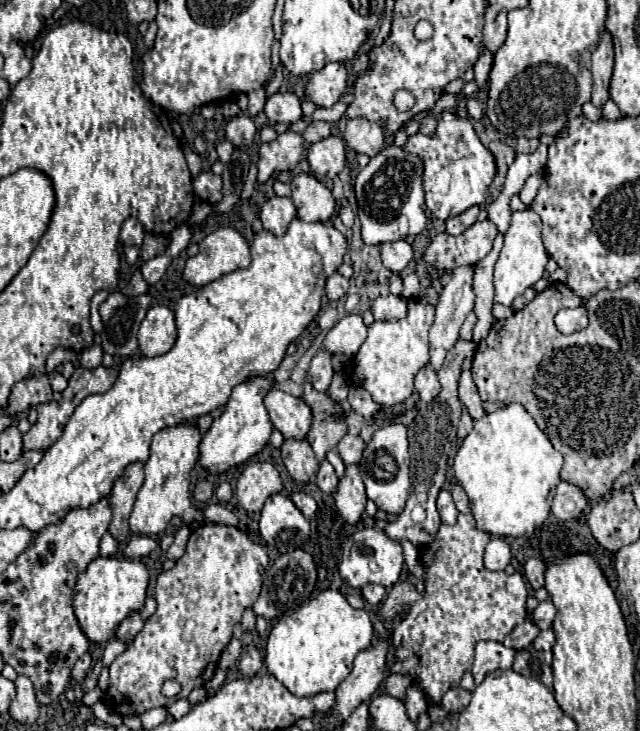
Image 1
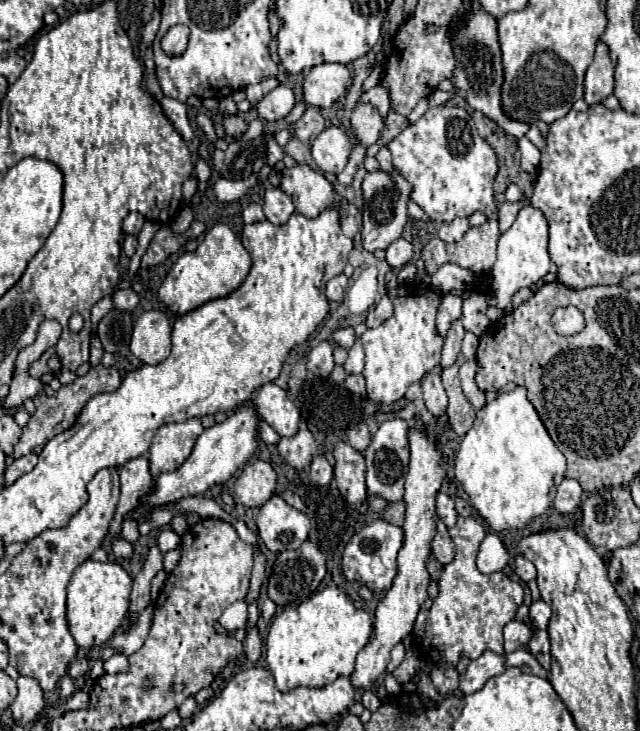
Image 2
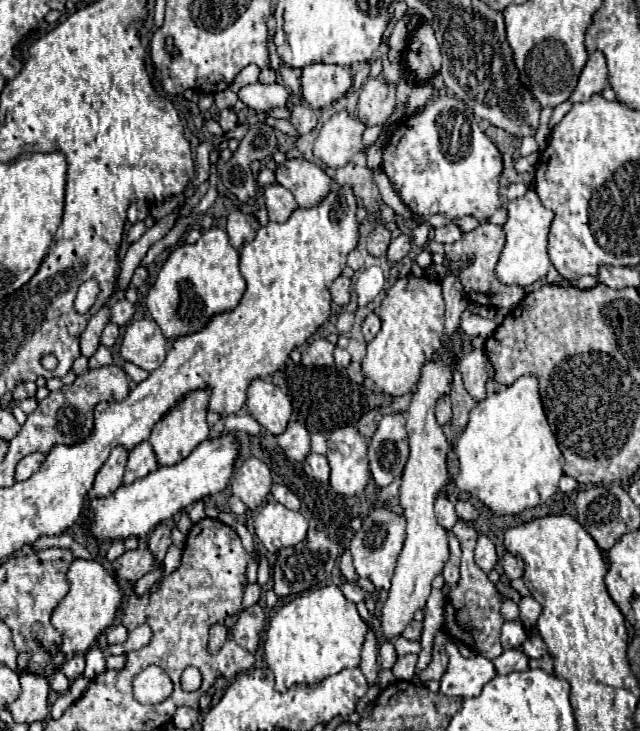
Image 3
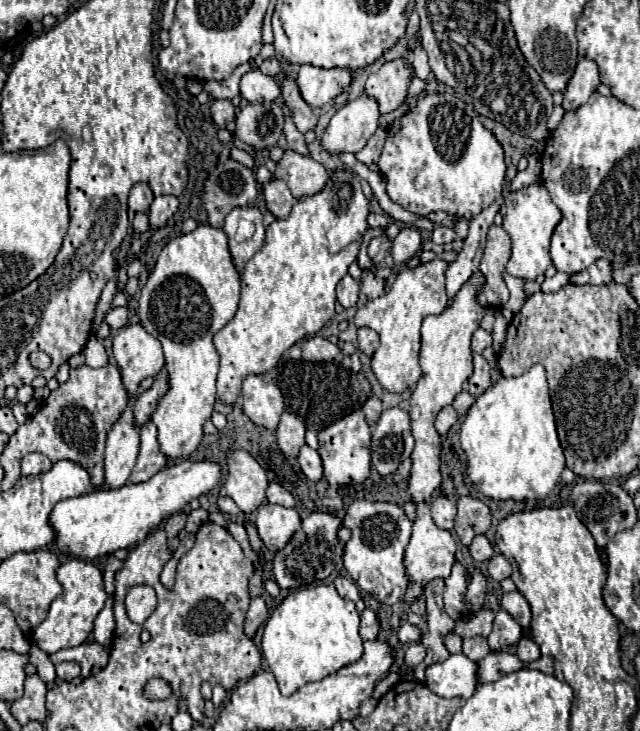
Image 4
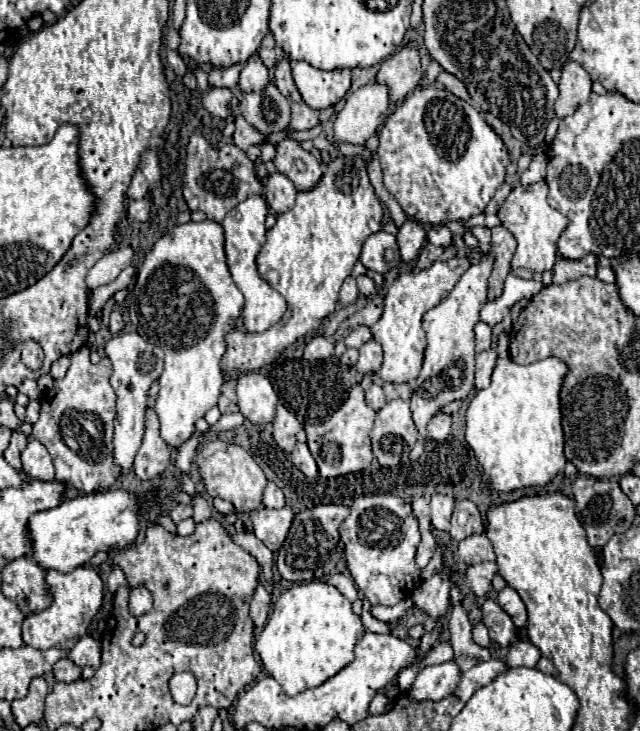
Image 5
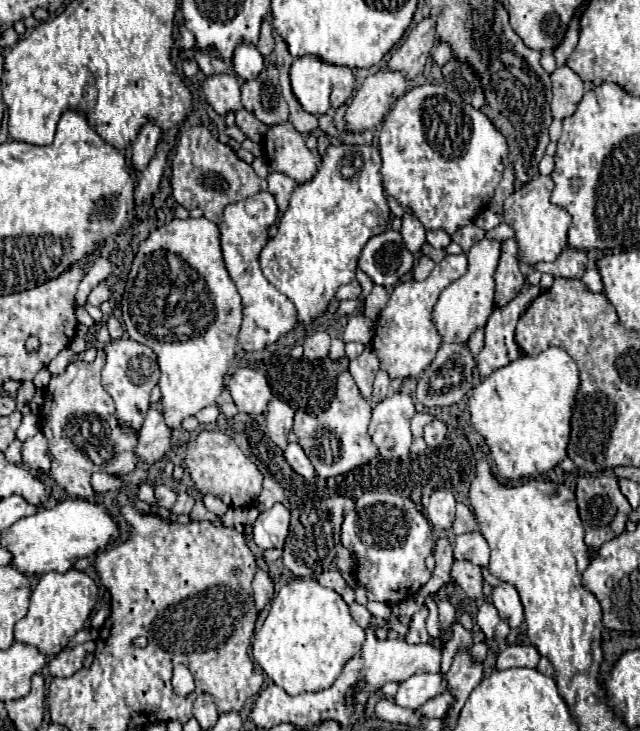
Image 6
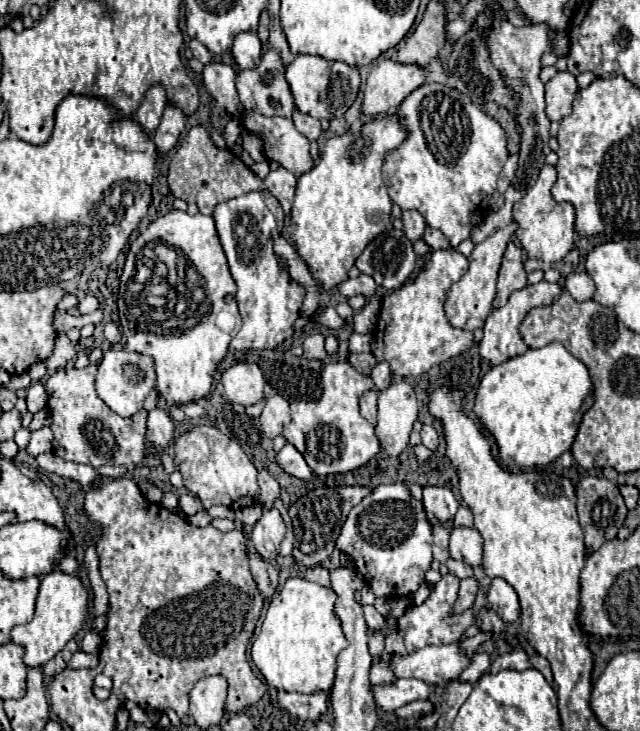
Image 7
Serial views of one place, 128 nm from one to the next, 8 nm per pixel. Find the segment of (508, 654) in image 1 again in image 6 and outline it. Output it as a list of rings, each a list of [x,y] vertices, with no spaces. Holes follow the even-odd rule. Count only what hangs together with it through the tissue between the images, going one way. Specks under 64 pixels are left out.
[[[414,674],[408,680],[404,680],[394,696],[394,702],[398,706],[418,710],[424,702],[432,700],[434,696],[442,694],[444,678],[442,674]]]

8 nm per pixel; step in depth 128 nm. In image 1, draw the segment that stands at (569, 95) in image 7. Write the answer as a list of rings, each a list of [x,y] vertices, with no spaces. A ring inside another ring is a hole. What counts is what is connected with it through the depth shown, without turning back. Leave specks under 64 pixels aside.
[[[604,32],[602,42],[592,54],[592,94],[591,102],[602,109],[609,99],[609,83],[614,66],[614,48],[612,48],[612,36],[610,32]]]

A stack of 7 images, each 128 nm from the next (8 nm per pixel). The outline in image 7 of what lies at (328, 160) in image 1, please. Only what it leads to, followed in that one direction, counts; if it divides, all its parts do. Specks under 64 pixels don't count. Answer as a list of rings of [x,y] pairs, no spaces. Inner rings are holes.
[[[396,60],[378,62],[366,80],[362,114],[366,118],[394,114],[398,104],[424,84],[424,76],[426,70],[414,64],[400,64]]]

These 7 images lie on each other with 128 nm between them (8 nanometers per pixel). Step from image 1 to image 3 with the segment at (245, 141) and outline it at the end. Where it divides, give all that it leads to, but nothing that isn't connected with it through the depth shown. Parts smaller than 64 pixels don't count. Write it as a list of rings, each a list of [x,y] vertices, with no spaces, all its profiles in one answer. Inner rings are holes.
[[[222,110],[220,112],[220,126],[222,126],[222,130],[224,132],[228,132],[228,130],[234,130],[236,126],[238,126],[238,118],[236,118],[236,114],[234,114],[234,110]]]

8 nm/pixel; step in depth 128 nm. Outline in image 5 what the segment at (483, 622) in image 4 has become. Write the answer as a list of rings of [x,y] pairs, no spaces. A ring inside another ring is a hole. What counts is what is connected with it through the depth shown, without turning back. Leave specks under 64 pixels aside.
[[[478,622],[478,624],[472,626],[472,638],[474,638],[474,642],[480,644],[480,646],[488,646],[488,644],[490,644],[488,628],[486,628],[482,622]]]

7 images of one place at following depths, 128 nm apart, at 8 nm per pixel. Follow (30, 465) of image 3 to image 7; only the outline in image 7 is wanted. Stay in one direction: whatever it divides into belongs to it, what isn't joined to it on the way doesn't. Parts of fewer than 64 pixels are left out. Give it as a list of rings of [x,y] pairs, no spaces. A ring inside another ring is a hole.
[[[48,426],[32,432],[32,438],[26,446],[26,452],[30,456],[38,456],[38,454],[44,454],[44,452],[52,452],[52,430]]]

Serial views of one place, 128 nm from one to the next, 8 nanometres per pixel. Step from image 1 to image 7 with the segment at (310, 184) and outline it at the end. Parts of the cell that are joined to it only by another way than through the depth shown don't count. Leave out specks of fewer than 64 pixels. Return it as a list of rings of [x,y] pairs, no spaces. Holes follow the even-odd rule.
[[[244,112],[242,124],[246,130],[260,136],[266,160],[278,162],[296,178],[314,166],[308,152],[308,140],[296,130],[290,118],[266,118],[258,112]]]

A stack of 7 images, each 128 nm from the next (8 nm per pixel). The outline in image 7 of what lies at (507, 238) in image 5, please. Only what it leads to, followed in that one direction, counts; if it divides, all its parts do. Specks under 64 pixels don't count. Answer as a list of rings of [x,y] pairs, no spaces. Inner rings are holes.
[[[510,242],[504,252],[502,268],[498,274],[498,294],[494,300],[494,308],[496,308],[496,302],[498,302],[498,306],[504,306],[508,302],[510,294],[524,286],[526,286],[526,272],[522,266],[522,252]]]

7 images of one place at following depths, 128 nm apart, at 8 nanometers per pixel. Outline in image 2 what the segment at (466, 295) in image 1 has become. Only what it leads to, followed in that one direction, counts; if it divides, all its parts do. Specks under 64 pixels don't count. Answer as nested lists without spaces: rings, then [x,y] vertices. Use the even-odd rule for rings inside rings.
[[[444,294],[438,314],[436,314],[436,332],[438,336],[446,336],[448,328],[452,326],[454,320],[458,320],[462,316],[462,298],[454,296],[454,294]]]

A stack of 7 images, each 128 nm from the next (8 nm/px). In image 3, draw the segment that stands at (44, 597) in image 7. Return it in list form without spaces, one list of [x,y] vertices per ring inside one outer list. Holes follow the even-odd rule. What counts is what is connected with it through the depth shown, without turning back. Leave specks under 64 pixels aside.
[[[74,560],[68,570],[68,582],[70,592],[64,596],[64,600],[58,604],[52,624],[58,632],[64,634],[62,652],[66,656],[74,654],[86,654],[90,646],[96,642],[96,638],[114,624],[118,608],[122,606],[122,590],[114,576],[108,574],[108,570],[100,562],[90,560]]]

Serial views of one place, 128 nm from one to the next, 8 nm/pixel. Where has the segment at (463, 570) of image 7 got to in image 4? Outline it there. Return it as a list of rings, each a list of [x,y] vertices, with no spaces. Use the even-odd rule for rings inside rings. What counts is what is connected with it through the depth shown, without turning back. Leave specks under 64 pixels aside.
[[[494,554],[492,560],[488,562],[488,574],[494,578],[494,580],[504,580],[504,578],[510,578],[512,574],[512,564],[502,556],[502,554]]]

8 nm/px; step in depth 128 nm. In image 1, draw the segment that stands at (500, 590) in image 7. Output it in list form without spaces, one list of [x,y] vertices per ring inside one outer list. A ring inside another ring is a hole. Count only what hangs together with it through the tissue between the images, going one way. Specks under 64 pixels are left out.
[[[550,600],[540,602],[538,608],[532,612],[532,620],[534,620],[534,624],[536,624],[540,630],[552,628],[554,616],[556,616],[556,608],[554,608],[554,604],[552,604]]]

